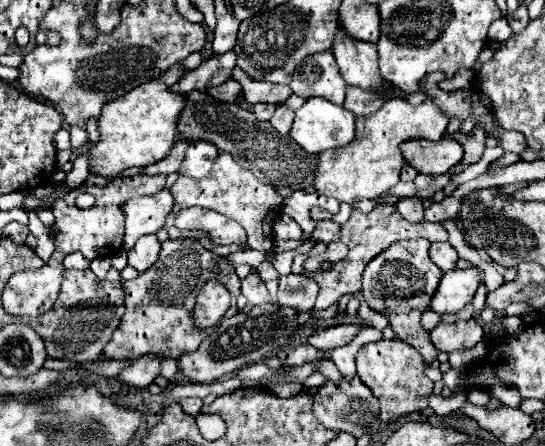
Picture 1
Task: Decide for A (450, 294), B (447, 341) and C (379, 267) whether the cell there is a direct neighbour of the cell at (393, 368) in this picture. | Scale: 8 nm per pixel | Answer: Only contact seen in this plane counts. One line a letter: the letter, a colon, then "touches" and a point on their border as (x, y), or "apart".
A: apart
B: apart
C: touches (415, 349)

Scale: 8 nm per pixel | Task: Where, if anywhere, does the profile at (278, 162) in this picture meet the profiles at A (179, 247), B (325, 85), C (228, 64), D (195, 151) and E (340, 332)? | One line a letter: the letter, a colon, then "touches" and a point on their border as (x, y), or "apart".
A: apart
B: apart
C: touches (196, 90)
D: touches (206, 141)
E: apart

